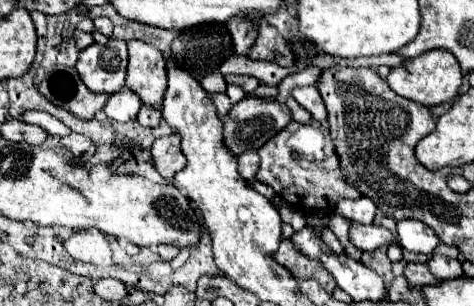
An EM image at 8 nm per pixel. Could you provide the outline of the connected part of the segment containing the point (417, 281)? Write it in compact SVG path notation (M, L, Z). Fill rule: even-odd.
M408 263L406 269L404 269L404 277L408 281L408 287L410 289L422 289L426 285L436 285L436 283L442 283L442 279L434 277L428 269L428 265L420 265L420 263Z

